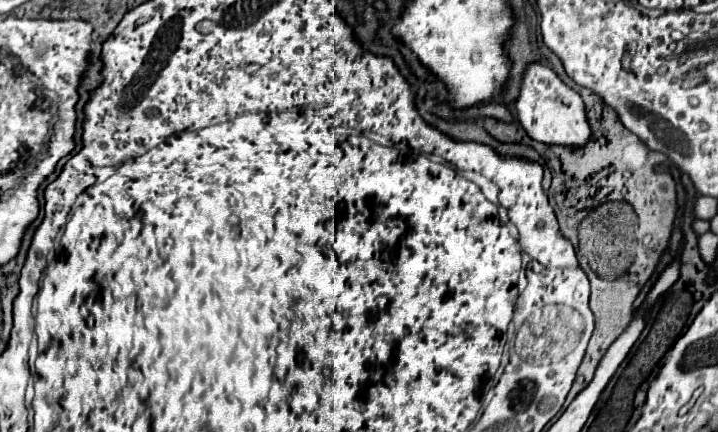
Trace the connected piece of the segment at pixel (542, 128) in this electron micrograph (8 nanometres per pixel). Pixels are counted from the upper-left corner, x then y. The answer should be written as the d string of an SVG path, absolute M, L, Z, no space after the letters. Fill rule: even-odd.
M534 61L526 65L520 81L520 95L516 99L514 109L520 125L534 141L548 145L580 147L586 145L586 141L590 139L590 127L584 115L584 103L580 95L574 89L566 87L546 63Z

